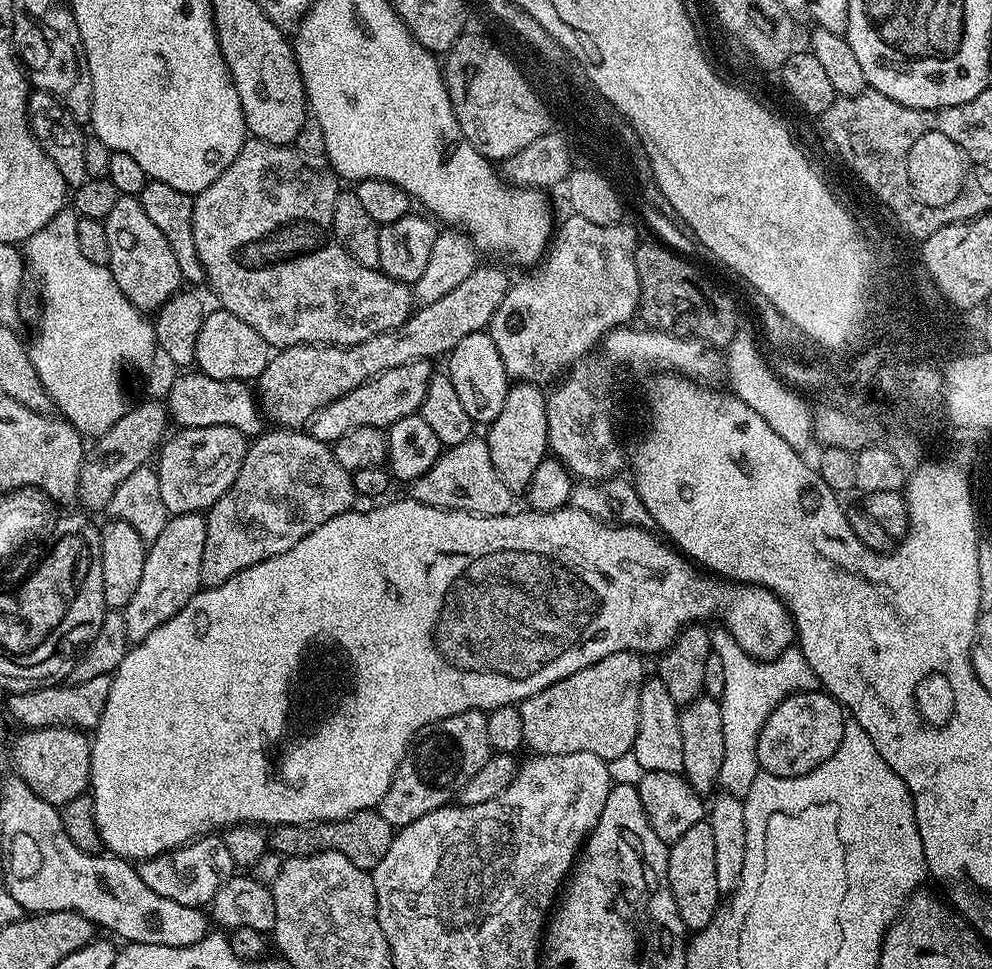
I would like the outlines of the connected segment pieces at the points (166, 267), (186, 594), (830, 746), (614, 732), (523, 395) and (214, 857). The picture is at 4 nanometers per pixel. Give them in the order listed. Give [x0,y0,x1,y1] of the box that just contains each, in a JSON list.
[[104,195,185,314],[123,512,206,641],[758,690,846,776],[518,652,646,761],[486,383,549,493],[138,834,234,908]]

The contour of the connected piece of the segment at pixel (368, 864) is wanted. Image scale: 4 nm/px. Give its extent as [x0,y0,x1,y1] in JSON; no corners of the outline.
[270,810,394,869]

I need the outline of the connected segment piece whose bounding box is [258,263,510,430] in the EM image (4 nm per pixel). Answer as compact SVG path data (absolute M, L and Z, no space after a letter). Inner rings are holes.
M481 263L465 278L461 284L454 286L450 294L445 294L434 302L417 307L407 322L397 328L391 328L388 332L378 334L374 338L366 338L366 342L351 344L345 348L335 346L321 346L319 344L299 344L289 348L281 348L269 359L266 370L262 370L258 381L258 403L267 419L272 420L273 425L284 430L300 430L307 425L309 420L314 418L320 410L330 406L342 394L350 394L350 390L358 390L358 386L365 384L367 380L375 380L386 370L394 370L398 366L406 366L410 362L419 360L431 361L432 356L447 357L448 353L475 332L482 332L487 329L488 323L494 318L494 310L506 298L510 287L510 279L496 264Z

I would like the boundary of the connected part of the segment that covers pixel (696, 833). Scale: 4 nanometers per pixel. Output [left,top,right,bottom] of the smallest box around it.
[668,819,722,933]

